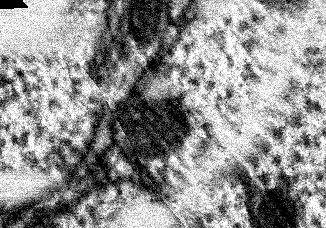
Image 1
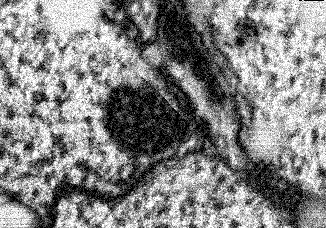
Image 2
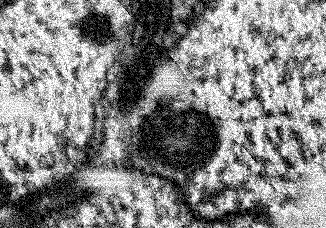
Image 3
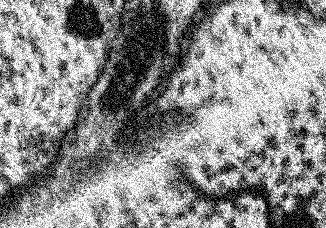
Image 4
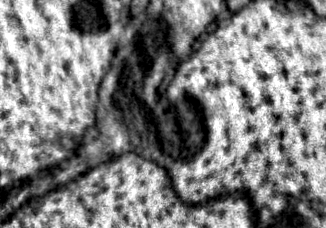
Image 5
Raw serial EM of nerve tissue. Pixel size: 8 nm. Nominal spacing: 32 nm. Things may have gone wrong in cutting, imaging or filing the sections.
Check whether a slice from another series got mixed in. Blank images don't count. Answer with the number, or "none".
none

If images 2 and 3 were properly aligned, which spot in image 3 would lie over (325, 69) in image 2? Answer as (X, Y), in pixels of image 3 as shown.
(26, 63)

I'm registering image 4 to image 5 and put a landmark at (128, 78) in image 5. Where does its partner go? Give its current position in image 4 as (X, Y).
(121, 82)

